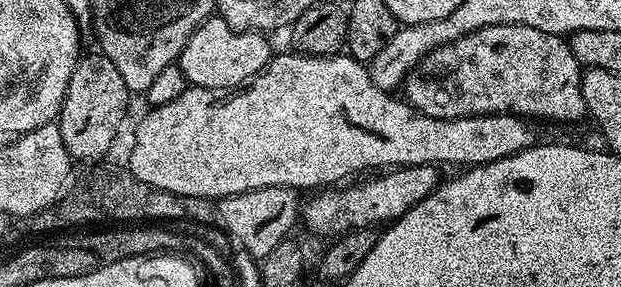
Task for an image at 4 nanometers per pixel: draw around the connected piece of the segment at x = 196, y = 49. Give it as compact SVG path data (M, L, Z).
M211 17L199 25L196 33L184 45L178 55L177 65L184 73L187 84L192 87L207 87L215 93L238 89L266 68L272 58L270 43L265 34L257 31L235 31L221 17Z

